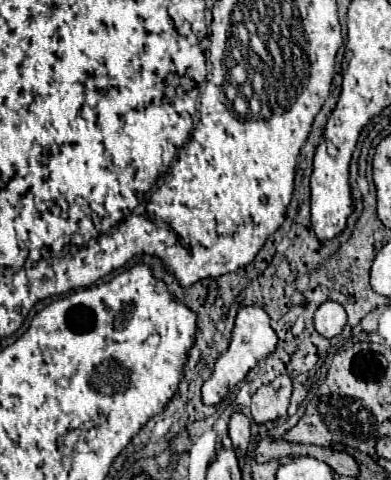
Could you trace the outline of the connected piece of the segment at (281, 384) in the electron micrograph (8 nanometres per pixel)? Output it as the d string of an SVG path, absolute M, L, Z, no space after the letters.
M277 377L271 385L259 389L251 399L251 415L255 423L269 423L287 415L291 391L291 377Z

